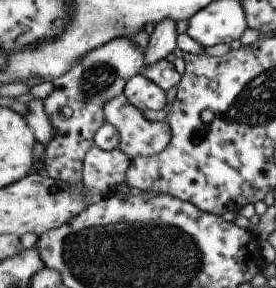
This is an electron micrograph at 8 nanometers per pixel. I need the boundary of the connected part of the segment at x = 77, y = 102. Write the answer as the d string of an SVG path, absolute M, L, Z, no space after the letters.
M118 37L88 51L81 59L70 65L66 72L50 80L52 91L43 99L43 111L50 121L51 137L43 148L42 164L37 167L41 172L54 181L72 185L72 188L81 180L84 155L94 146L92 136L102 124L106 124L103 115L104 103L122 93L122 86L110 86L111 80L126 82L132 76L140 74L139 70L144 64L143 52L128 38Z

